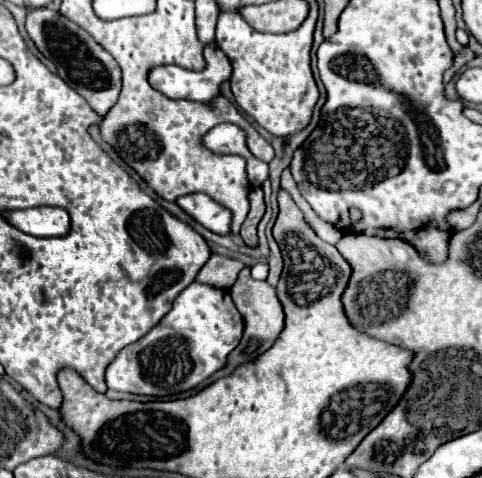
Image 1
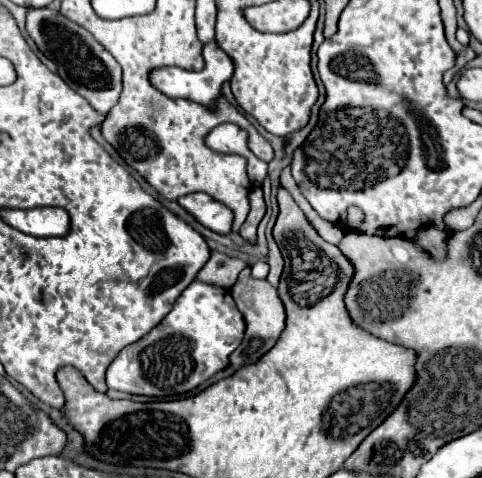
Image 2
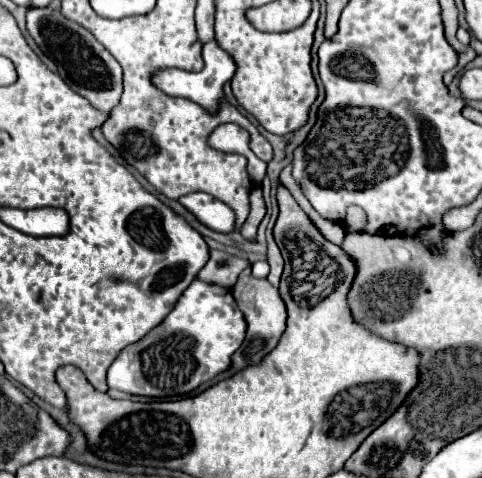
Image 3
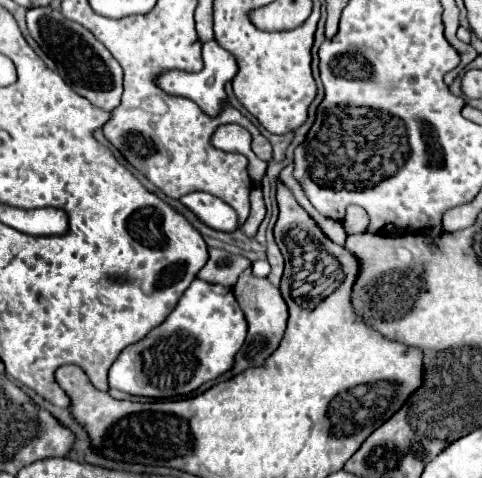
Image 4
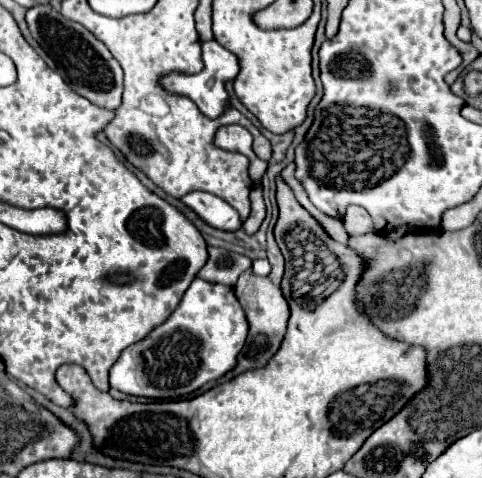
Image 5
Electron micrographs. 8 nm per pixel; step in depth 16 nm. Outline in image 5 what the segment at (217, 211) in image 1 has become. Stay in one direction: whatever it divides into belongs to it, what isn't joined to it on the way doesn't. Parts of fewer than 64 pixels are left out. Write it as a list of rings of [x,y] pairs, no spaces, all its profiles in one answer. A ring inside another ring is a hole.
[[[192,192],[180,198],[190,210],[194,210],[208,226],[218,228],[218,230],[226,230],[226,232],[234,232],[240,228],[240,218],[238,212],[226,204],[224,200],[206,194],[206,192]]]

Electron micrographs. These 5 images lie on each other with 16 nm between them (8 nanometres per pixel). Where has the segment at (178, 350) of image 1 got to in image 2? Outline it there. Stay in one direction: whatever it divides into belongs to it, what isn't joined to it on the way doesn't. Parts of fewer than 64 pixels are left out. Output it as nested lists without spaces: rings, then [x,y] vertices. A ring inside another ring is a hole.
[[[194,280],[178,296],[174,308],[158,326],[154,326],[138,342],[120,350],[106,370],[106,384],[112,390],[154,398],[184,394],[214,376],[218,370],[226,368],[228,356],[238,348],[242,336],[244,318],[230,292]]]

